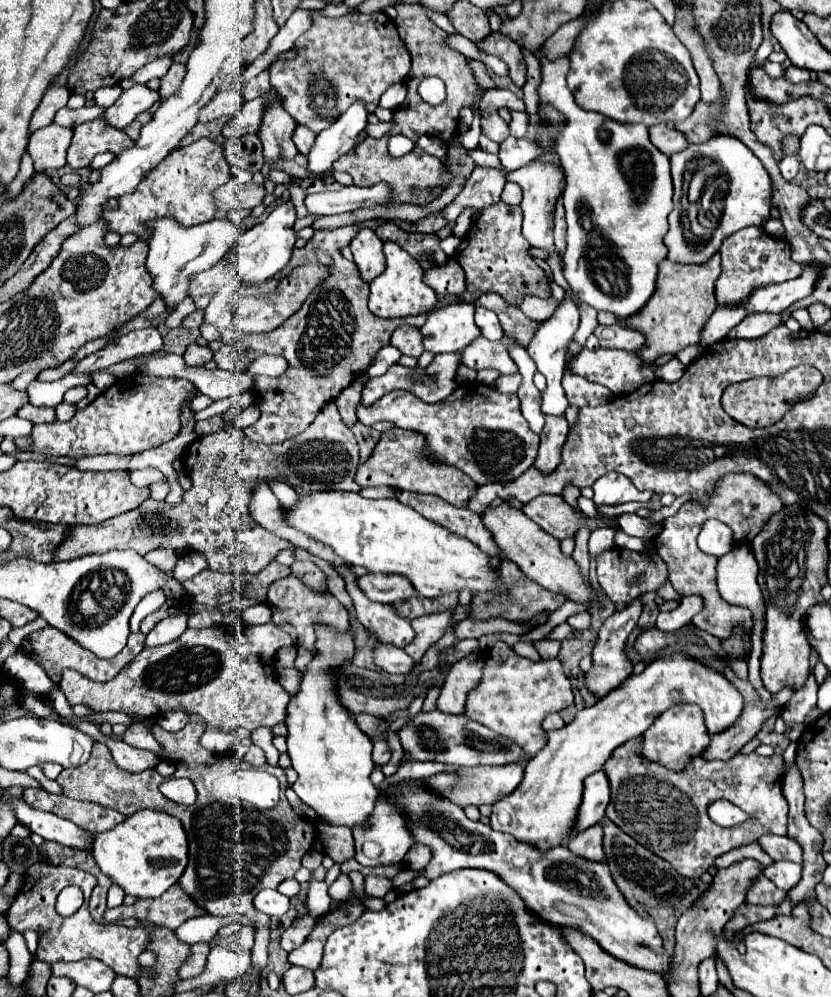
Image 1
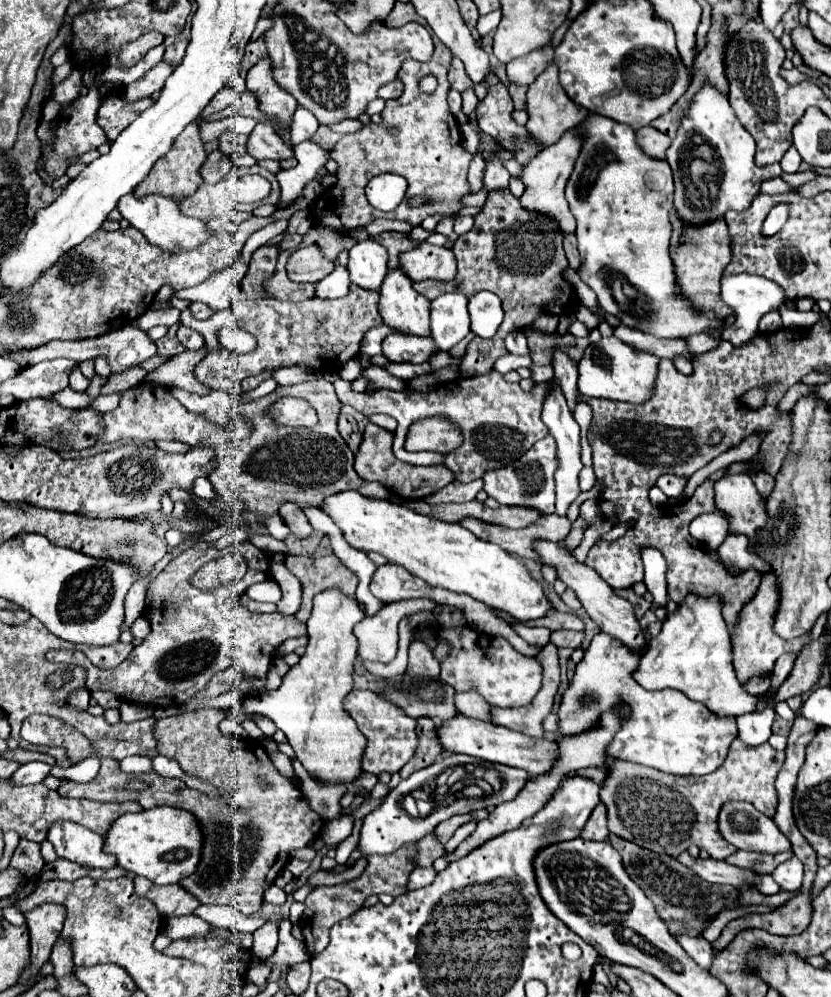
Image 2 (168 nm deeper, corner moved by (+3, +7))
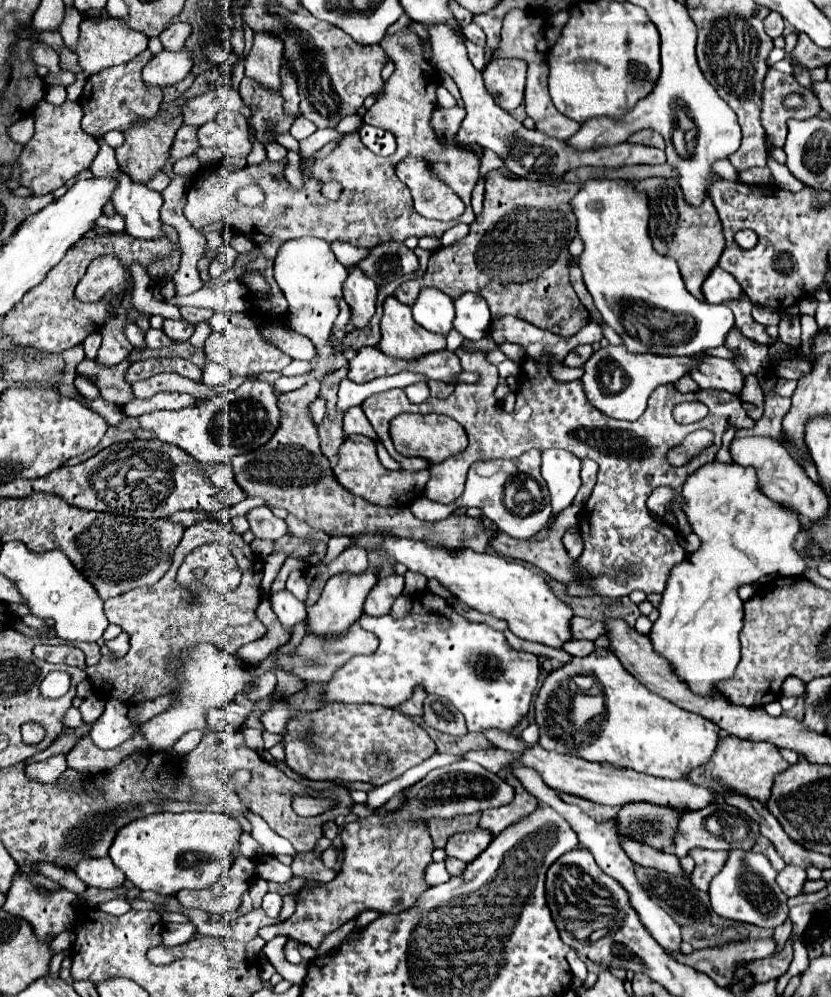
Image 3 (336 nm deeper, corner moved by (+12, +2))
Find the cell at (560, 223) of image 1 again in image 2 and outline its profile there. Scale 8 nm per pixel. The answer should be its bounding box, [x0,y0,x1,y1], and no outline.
[564,234,582,272]

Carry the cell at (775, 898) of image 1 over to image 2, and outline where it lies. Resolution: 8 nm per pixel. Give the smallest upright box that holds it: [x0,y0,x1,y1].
[676,852,752,888]

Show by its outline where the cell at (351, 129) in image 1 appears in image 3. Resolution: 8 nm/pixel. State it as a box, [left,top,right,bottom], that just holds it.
[267,143,287,161]

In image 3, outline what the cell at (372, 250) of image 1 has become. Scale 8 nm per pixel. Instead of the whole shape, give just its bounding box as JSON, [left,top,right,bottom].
[343,265,377,327]

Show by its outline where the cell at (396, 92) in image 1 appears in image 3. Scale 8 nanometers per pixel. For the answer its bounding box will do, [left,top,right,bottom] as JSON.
[337,113,363,133]

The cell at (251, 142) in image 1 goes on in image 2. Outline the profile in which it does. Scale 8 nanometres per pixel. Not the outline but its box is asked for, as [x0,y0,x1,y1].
[218,132,246,156]

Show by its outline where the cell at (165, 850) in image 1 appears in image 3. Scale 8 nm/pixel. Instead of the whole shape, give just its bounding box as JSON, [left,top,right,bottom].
[109,813,241,895]

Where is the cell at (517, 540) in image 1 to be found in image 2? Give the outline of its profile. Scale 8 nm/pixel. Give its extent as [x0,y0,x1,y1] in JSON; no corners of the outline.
[536,540,648,654]

